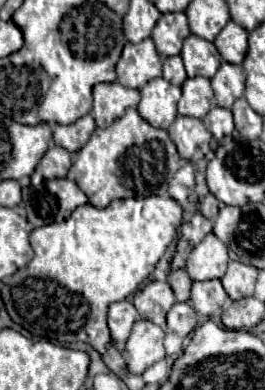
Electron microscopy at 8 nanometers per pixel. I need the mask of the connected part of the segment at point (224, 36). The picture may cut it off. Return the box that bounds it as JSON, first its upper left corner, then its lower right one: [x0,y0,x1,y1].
[214,21,248,65]

